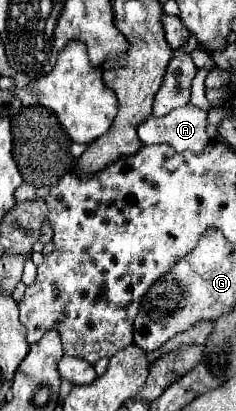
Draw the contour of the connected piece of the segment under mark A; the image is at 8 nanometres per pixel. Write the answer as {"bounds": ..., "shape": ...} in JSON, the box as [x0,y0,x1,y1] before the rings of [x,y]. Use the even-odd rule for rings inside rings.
{"bounds":[137,104,211,152],"shape":[[[187,104],[167,116],[149,116],[137,126],[144,145],[167,144],[175,152],[203,152],[211,138],[207,134],[207,112]]]}

